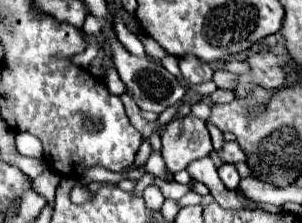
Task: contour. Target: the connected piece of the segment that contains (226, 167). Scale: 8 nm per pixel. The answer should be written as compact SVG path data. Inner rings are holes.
M222 164L218 168L218 174L222 178L222 182L230 188L230 190L236 190L238 188L238 182L240 182L240 176L238 176L238 170L234 164Z

